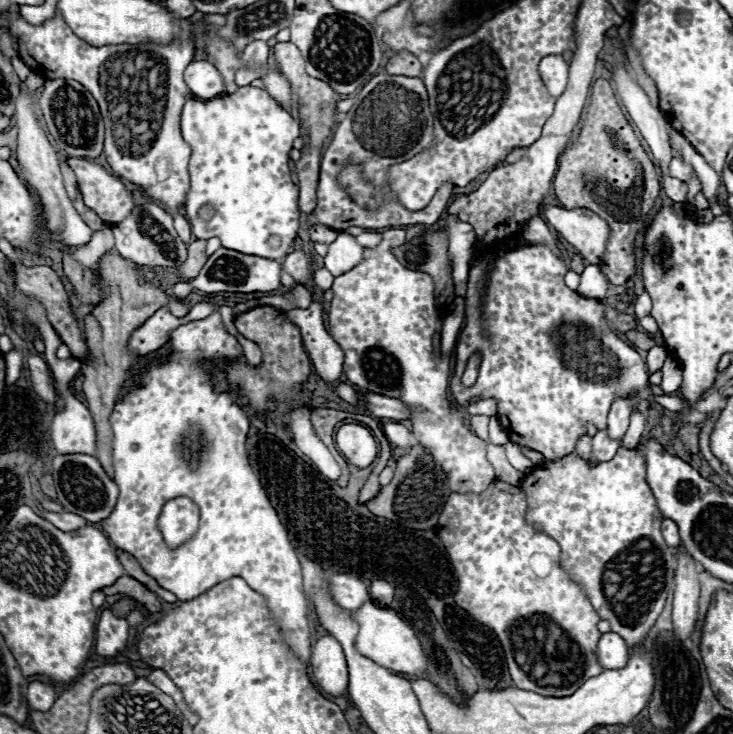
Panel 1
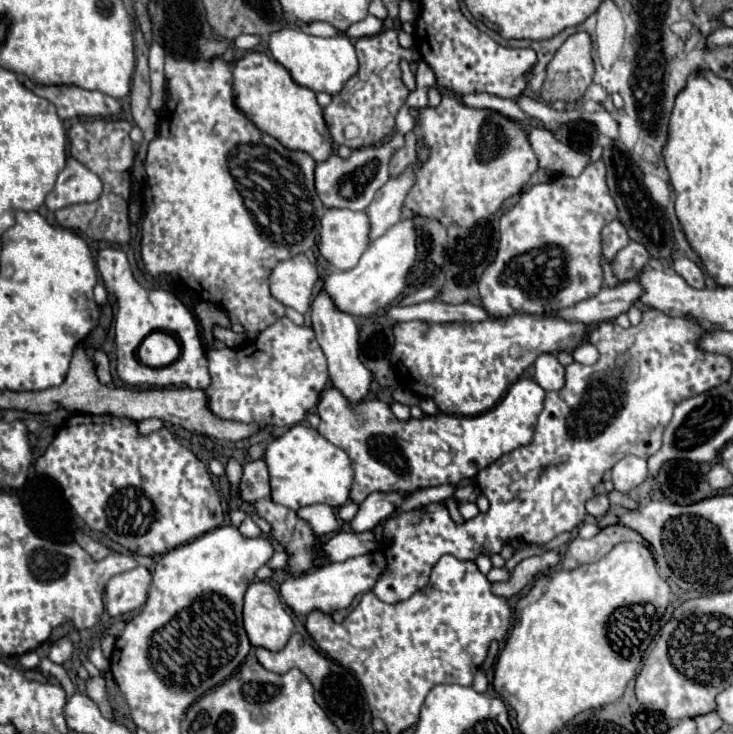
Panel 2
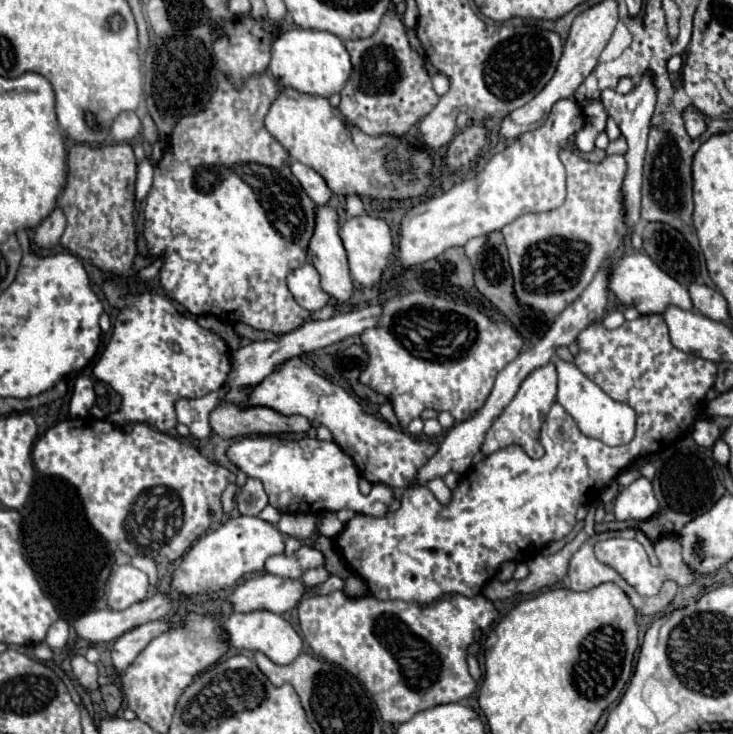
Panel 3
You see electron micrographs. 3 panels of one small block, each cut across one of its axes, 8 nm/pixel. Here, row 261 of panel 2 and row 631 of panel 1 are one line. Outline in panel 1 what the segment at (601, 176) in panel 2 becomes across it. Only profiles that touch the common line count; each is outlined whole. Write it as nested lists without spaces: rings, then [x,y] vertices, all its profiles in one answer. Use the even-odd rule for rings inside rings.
[[[492,482],[484,492],[480,494],[452,494],[448,496],[448,504],[444,508],[444,512],[440,514],[440,524],[438,528],[438,536],[444,542],[446,550],[448,550],[448,560],[452,564],[452,568],[456,570],[458,576],[458,592],[456,592],[456,604],[460,604],[460,608],[464,608],[468,614],[472,614],[476,620],[480,620],[484,626],[492,628],[504,648],[506,660],[508,660],[508,668],[510,668],[510,676],[514,686],[524,688],[524,690],[532,690],[532,692],[540,692],[542,696],[568,696],[572,692],[576,692],[576,688],[580,688],[580,684],[584,684],[588,678],[598,676],[600,672],[604,672],[604,668],[598,664],[598,656],[596,656],[596,648],[598,648],[598,640],[600,640],[600,632],[596,628],[600,616],[596,614],[596,610],[592,608],[584,588],[574,582],[568,572],[562,568],[560,564],[560,546],[556,544],[556,540],[552,540],[548,534],[536,530],[534,526],[530,526],[526,522],[526,510],[528,510],[528,502],[524,492],[518,486],[506,484],[506,482]]]

